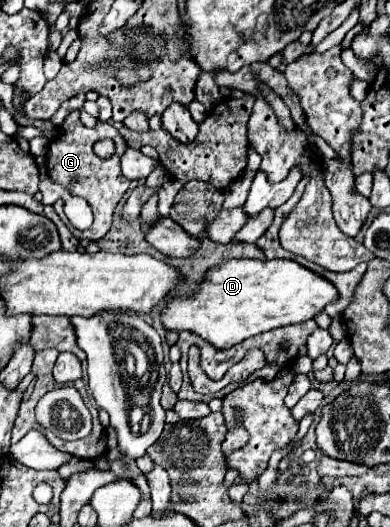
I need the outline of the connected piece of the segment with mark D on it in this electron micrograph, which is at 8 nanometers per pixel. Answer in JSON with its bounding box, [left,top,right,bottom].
[161,258,339,350]

